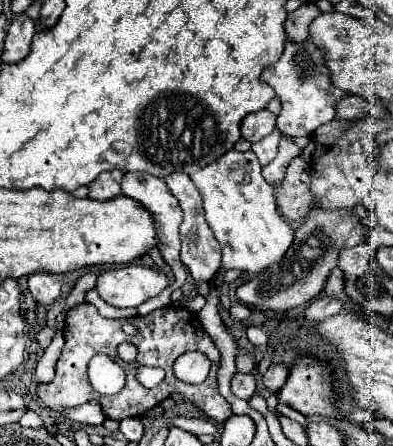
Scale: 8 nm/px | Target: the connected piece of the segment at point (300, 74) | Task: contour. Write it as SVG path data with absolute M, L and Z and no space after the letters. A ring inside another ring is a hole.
M304 40L302 44L286 42L286 48L280 60L264 68L264 72L260 74L260 80L266 82L282 102L282 110L278 114L278 128L286 136L294 136L294 138L310 136L318 126L334 120L336 102L348 96L346 92L332 86L330 72L322 60L322 52L310 40Z

